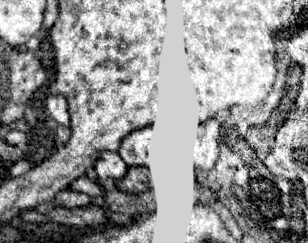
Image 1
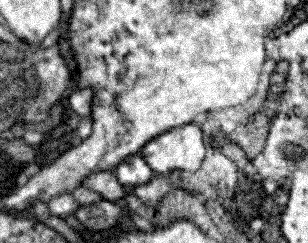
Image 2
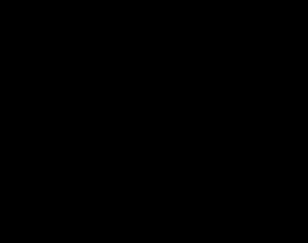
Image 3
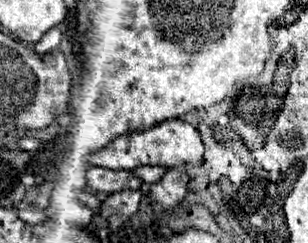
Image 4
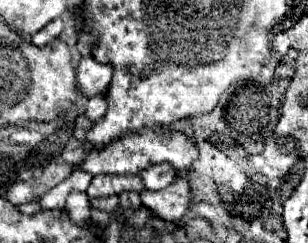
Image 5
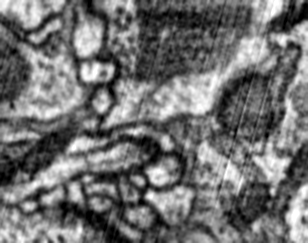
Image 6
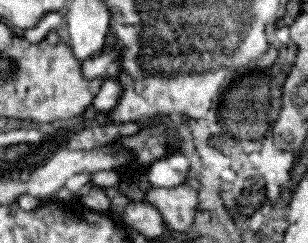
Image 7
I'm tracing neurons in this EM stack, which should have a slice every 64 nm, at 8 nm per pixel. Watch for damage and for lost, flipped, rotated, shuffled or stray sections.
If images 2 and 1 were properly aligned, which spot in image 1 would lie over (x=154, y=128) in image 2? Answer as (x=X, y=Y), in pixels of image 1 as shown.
(x=129, y=128)

